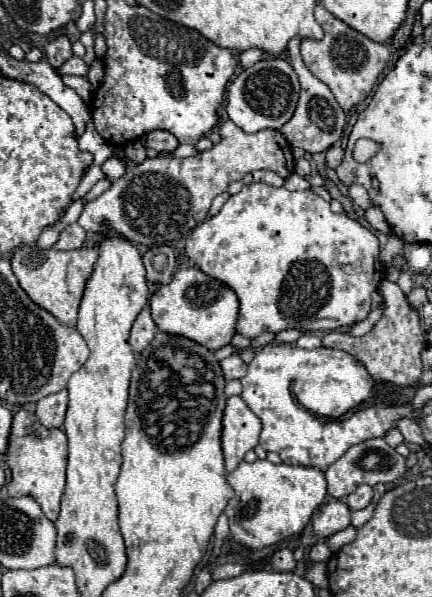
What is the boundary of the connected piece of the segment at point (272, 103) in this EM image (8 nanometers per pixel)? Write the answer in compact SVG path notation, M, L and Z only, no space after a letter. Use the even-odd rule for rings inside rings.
M264 58L254 66L242 70L234 78L234 82L228 88L226 112L230 120L236 126L240 126L244 132L258 132L262 128L280 130L296 110L298 92L300 92L300 82L290 62L282 58ZM248 78L250 78L250 86L248 86Z

